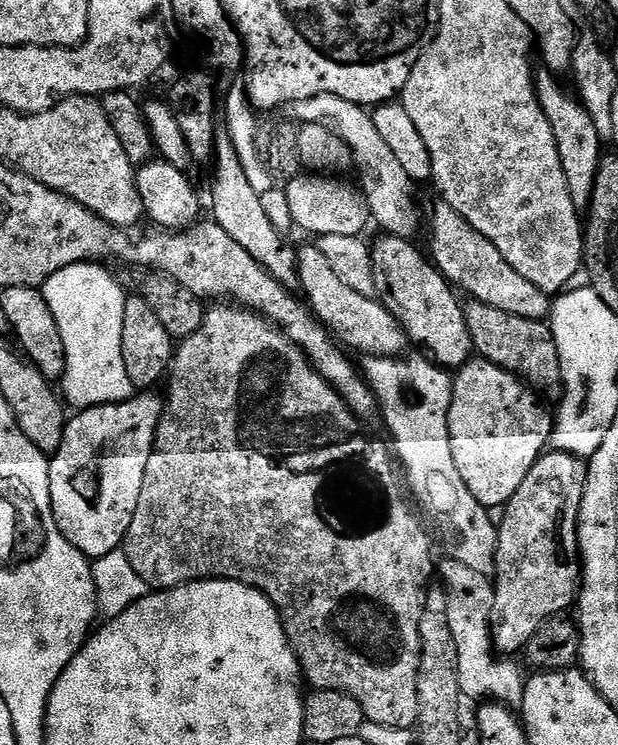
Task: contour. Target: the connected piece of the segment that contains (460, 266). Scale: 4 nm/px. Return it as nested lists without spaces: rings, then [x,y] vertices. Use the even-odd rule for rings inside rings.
[[[437,202],[433,206],[432,217],[426,220],[426,232],[427,228],[427,251],[432,263],[461,293],[469,292],[475,303],[485,304],[494,310],[506,310],[506,314],[518,314],[520,318],[531,320],[549,319],[552,310],[549,293],[538,290],[534,282],[522,278],[522,274],[518,274],[518,270],[502,258],[498,246],[478,234],[478,230],[474,230],[474,226],[470,226],[470,222],[466,222],[466,218],[462,218],[462,214],[458,214],[449,204]]]

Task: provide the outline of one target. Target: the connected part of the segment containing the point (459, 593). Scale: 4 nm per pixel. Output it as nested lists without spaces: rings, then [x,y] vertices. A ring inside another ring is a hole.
[[[444,558],[444,561],[439,561],[438,564],[438,576],[440,576],[444,581],[442,581],[443,587],[446,589],[448,594],[448,621],[450,622],[450,634],[454,634],[454,646],[458,646],[458,682],[462,686],[467,686],[468,684],[472,688],[481,688],[482,691],[488,695],[497,704],[503,704],[513,710],[519,709],[524,703],[524,685],[526,683],[525,673],[520,673],[520,668],[515,663],[517,662],[512,658],[501,658],[494,651],[492,646],[492,607],[494,606],[494,594],[496,593],[493,581],[489,577],[478,574],[478,570],[470,570],[470,566],[462,566],[462,562],[453,560],[451,558]]]

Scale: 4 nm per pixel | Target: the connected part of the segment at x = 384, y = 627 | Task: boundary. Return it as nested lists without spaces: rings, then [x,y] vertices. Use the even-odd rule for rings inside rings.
[[[228,302],[217,304],[220,304],[217,308],[209,307],[205,311],[198,330],[181,339],[175,349],[166,380],[168,396],[164,413],[156,428],[156,444],[152,447],[150,462],[146,462],[146,478],[142,478],[142,494],[138,494],[138,510],[134,510],[130,530],[124,535],[123,552],[152,590],[177,588],[193,584],[195,580],[233,580],[258,589],[278,610],[290,646],[300,663],[303,679],[307,683],[309,680],[313,689],[350,694],[350,698],[362,706],[365,721],[369,724],[412,728],[418,718],[420,623],[428,589],[434,580],[434,560],[432,564],[432,540],[423,522],[416,517],[417,509],[410,503],[397,465],[391,464],[393,453],[364,429],[367,427],[360,417],[348,409],[347,402],[308,361],[308,355],[271,320],[264,319],[251,308],[233,306]],[[352,456],[364,456],[364,464]],[[344,520],[376,520],[376,525],[369,532],[355,536],[348,532]]]

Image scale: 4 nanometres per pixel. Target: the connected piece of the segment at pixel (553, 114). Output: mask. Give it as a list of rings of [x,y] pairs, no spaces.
[[[546,67],[535,69],[536,97],[542,106],[542,114],[546,114],[546,122],[550,122],[550,130],[554,130],[554,142],[558,146],[558,158],[562,158],[562,174],[566,174],[570,198],[577,210],[584,210],[592,203],[594,182],[598,178],[602,155],[602,141],[586,106],[574,95],[573,89],[568,89],[560,80],[563,79]]]

